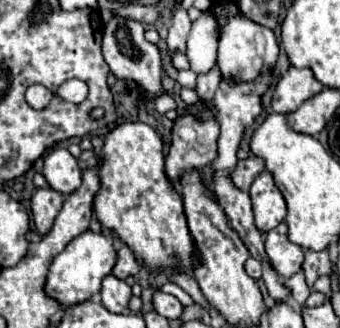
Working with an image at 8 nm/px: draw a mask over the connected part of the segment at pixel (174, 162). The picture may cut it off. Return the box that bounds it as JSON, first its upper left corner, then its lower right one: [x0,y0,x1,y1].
[165,109,219,185]

